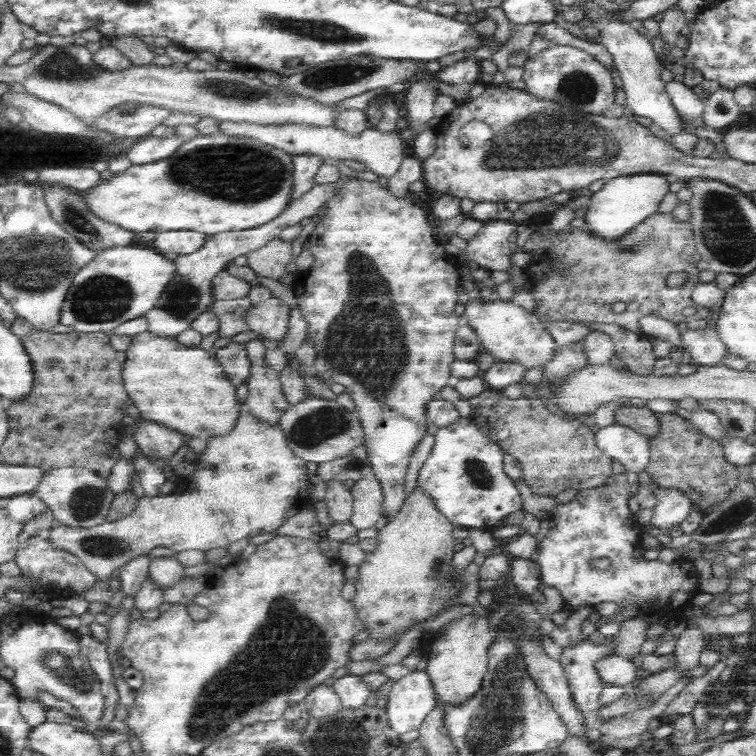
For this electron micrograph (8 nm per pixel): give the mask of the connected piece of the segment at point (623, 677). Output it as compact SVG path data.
M616 654L600 658L596 662L596 671L603 686L614 685L629 689L640 677L636 665Z

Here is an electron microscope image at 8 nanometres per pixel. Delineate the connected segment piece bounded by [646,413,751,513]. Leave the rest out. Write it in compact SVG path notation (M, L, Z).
M675 413L659 415L660 433L649 440L649 464L646 472L652 477L652 482L660 487L661 491L668 488L680 490L691 502L695 508L706 513L710 508L719 505L720 502L728 498L728 494L742 482L751 480L750 466L736 467L725 461L723 447L712 439L705 437L698 431L690 420L681 418Z

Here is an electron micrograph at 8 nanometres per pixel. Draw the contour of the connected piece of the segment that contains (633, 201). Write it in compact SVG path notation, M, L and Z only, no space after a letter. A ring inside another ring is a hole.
M660 173L626 175L605 181L599 191L591 194L585 217L587 228L606 239L620 238L648 216L658 212L658 205L664 195L668 194L670 182L668 176Z

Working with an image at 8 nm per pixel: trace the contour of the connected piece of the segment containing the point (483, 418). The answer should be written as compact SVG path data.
M486 389L484 392L476 395L474 398L469 400L471 403L471 415L469 416L470 420L472 420L476 426L480 428L484 434L488 436L488 439L496 442L501 448L502 451L506 454L510 454L518 463L521 468L522 472L522 479L528 484L530 491L538 496L544 497L556 497L561 492L565 491L566 489L574 489L577 491L580 490L587 490L587 489L594 489L604 485L604 482L607 482L608 478L614 473L613 472L613 461L606 455L600 451L600 448L597 446L595 440L595 433L591 430L591 423L585 423L583 419L576 419L576 420L568 420L565 416L556 416L556 414L552 414L549 412L547 408L544 406L544 402L541 399L537 398L536 396L530 397L523 397L521 396L518 399L510 399L506 397L504 391L500 390L492 390Z

